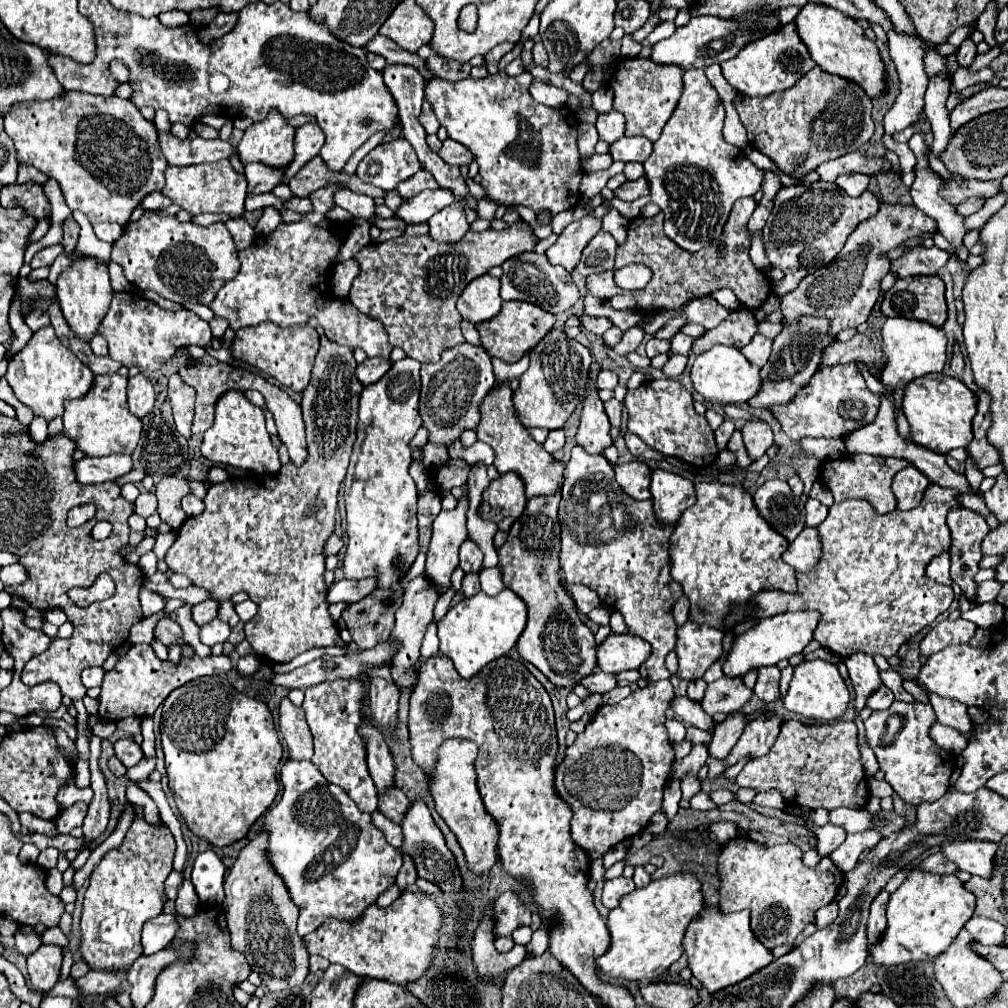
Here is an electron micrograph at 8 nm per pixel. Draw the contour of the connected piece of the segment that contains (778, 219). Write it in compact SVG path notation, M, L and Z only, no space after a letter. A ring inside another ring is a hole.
M825 181L781 187L773 199L773 211L767 219L767 225L763 227L765 255L773 267L785 273L783 281L773 283L773 291L781 297L783 293L793 291L805 275L833 261L855 227L867 217L873 217L877 209L879 201L871 191L851 197L845 191L839 191L835 183Z

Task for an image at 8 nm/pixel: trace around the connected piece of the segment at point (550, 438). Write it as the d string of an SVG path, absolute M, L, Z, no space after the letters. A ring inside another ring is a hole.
M563 429L549 431L549 435L547 435L545 443L543 443L545 451L549 451L549 453L555 453L555 451L559 451L563 445L565 445L565 433L563 433Z

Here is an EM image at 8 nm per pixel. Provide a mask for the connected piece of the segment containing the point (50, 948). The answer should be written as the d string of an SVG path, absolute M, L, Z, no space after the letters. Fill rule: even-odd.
M41 945L33 955L27 957L29 979L39 993L51 989L57 983L61 961L63 951L57 945Z

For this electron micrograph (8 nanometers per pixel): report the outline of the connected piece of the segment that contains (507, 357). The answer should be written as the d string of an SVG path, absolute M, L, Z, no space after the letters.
M507 301L507 303L503 303L501 313L489 321L479 323L477 331L481 337L481 347L491 357L497 357L505 363L517 363L525 351L535 347L547 335L547 331L553 327L553 323L555 323L555 317L537 305L531 305L525 301Z

